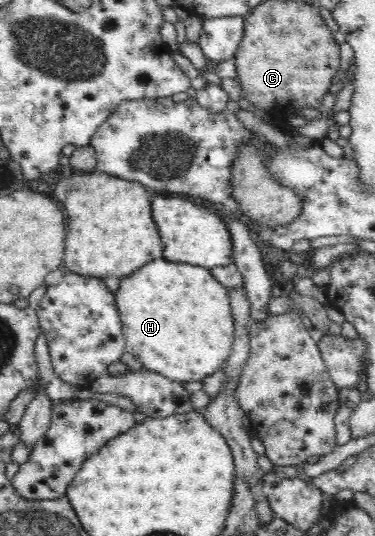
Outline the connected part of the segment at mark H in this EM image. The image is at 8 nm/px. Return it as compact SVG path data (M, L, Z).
M166 259L153 260L150 264L146 264L144 268L140 268L138 272L134 272L130 276L124 277L119 284L119 288L115 292L116 305L123 328L125 338L125 352L138 358L144 368L158 373L172 381L179 383L202 382L204 378L212 374L216 374L221 370L230 356L232 347L234 346L234 319L232 319L232 308L229 302L228 291L223 284L220 284L210 273L210 269L201 266L192 266L192 264L182 264L168 262Z

